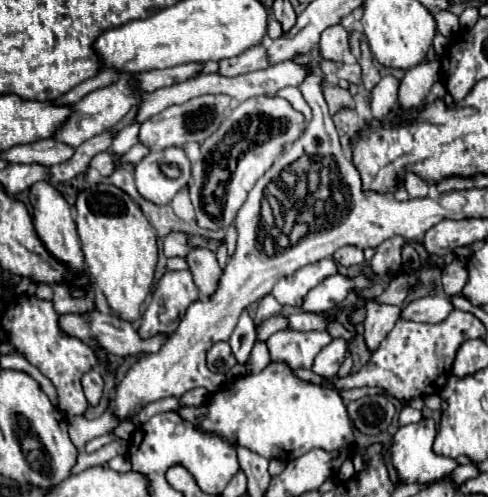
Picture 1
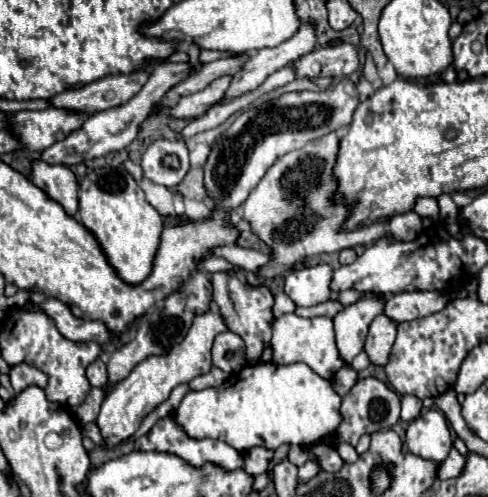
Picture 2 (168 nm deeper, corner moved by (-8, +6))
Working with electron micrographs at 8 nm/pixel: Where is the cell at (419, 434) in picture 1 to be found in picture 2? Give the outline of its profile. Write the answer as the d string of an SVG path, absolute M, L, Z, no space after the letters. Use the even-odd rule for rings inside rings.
M428 409L414 419L406 429L406 445L410 453L440 465L454 447L444 413Z

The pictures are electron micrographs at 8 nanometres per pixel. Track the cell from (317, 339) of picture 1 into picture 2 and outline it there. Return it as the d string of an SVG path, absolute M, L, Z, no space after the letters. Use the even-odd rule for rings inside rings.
M294 313L282 315L272 325L272 351L274 351L274 363L288 365L288 363L306 363L312 371L316 371L324 379L332 379L334 373L344 367L344 361L340 361L340 355L336 353L336 341L334 341L334 325L328 317L314 317L304 319Z

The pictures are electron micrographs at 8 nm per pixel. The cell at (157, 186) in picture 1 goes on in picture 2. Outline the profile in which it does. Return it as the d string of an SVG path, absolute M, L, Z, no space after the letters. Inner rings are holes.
M154 141L142 155L142 171L156 185L174 189L186 177L188 165L188 147L184 141Z

